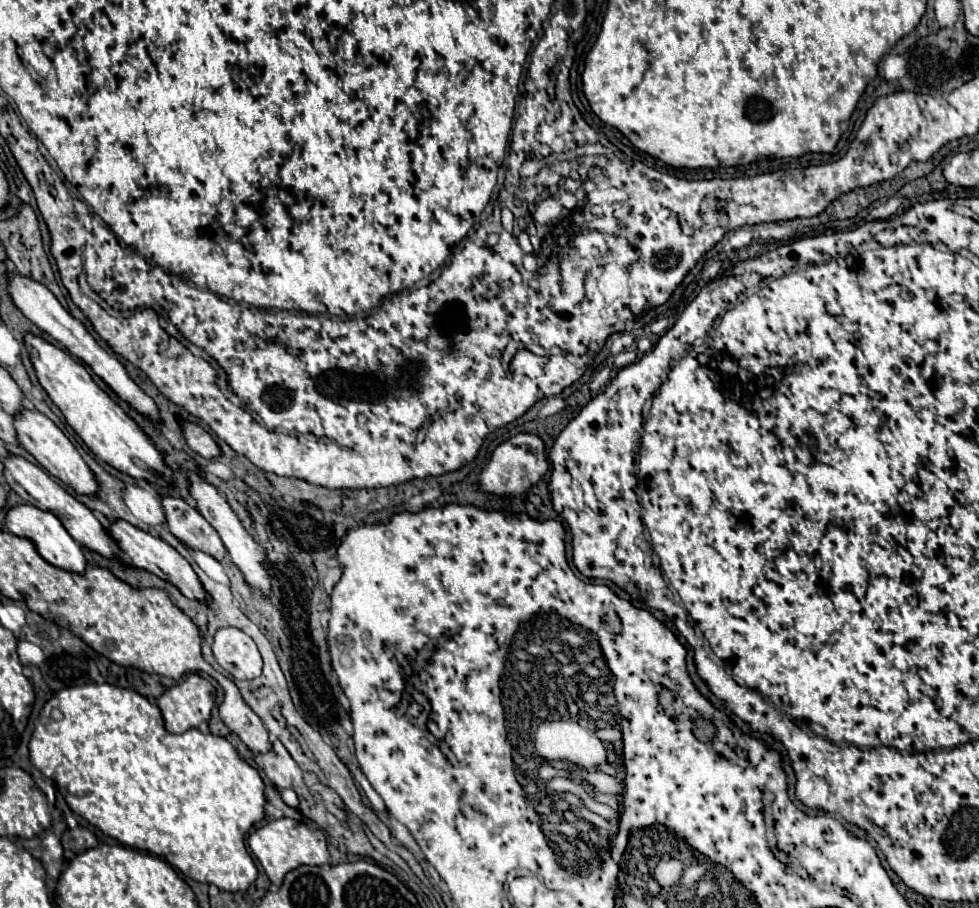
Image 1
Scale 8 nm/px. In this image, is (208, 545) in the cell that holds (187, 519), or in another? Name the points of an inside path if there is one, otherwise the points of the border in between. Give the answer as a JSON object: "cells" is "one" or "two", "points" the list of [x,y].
{"cells":"one","points":[[197,532]]}

